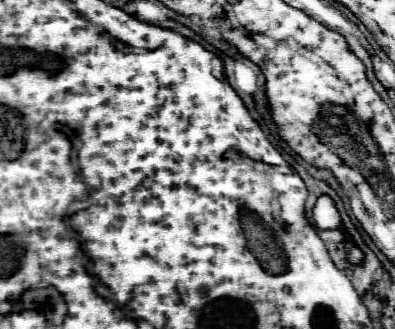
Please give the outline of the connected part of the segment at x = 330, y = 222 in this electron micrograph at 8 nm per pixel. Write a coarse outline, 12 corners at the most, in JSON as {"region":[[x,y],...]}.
{"region":[[328,194],[318,196],[312,220],[318,230],[344,230]]}

